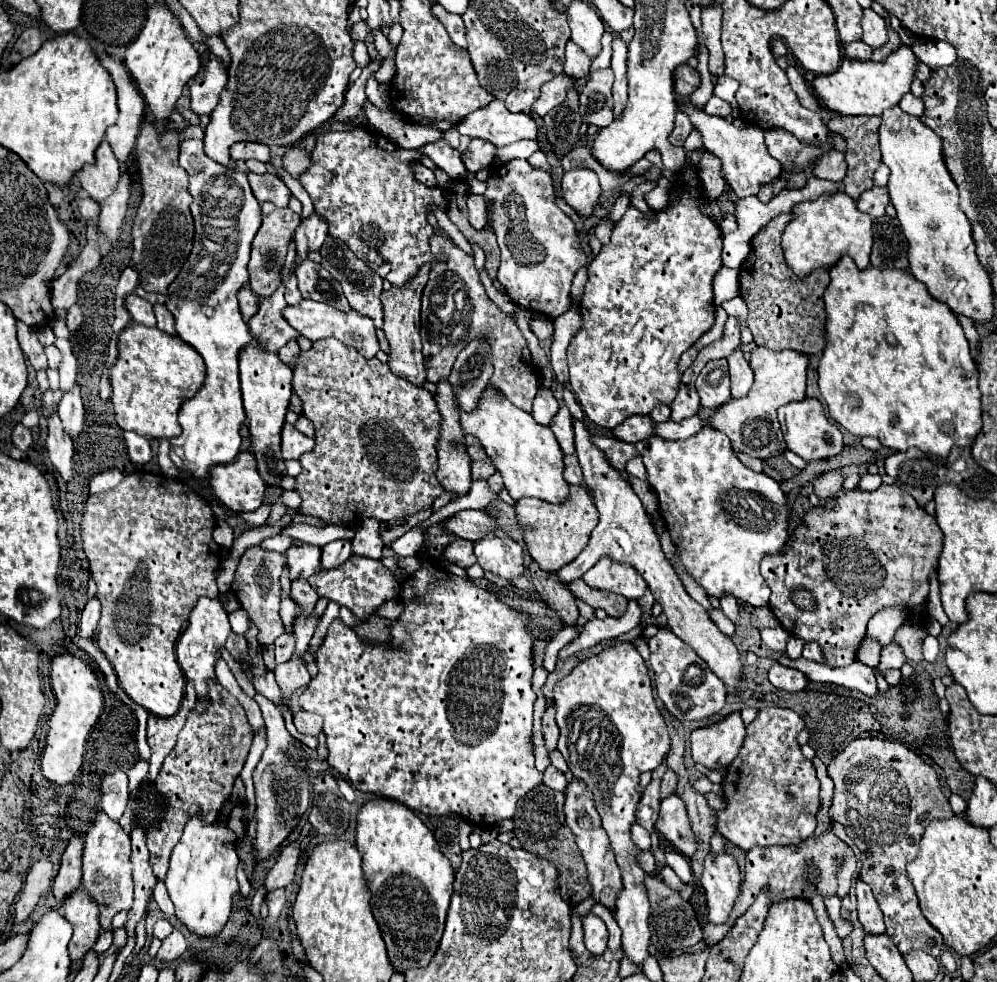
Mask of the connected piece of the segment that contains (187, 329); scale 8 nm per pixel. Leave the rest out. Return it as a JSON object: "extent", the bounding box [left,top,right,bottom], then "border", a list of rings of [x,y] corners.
{"extent":[166,140,260,478],"border":[[[184,140],[180,144],[180,164],[188,172],[190,194],[194,196],[190,210],[192,210],[192,216],[196,222],[196,232],[194,232],[196,240],[194,240],[194,248],[192,248],[186,264],[182,266],[182,272],[170,284],[170,294],[168,294],[170,298],[168,298],[166,308],[176,318],[176,334],[184,342],[192,344],[198,350],[198,354],[204,358],[206,380],[204,380],[204,386],[200,388],[200,392],[194,398],[186,400],[180,408],[178,420],[182,426],[182,434],[174,436],[170,440],[170,446],[182,446],[182,454],[174,454],[174,450],[170,450],[170,458],[180,470],[184,470],[196,478],[206,478],[212,466],[228,464],[228,462],[236,460],[236,456],[240,454],[240,444],[242,444],[240,426],[246,420],[246,412],[244,412],[244,404],[242,404],[240,378],[238,378],[238,352],[242,346],[246,346],[252,340],[252,332],[240,316],[236,292],[248,282],[246,266],[250,260],[250,244],[260,228],[260,202],[254,198],[246,174],[236,172],[232,166],[222,168],[214,160],[210,160],[204,154],[202,140]]]}

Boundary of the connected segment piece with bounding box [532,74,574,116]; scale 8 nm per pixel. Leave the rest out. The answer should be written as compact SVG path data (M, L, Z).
M566 74L556 76L552 82L546 82L542 86L540 98L532 104L532 112L536 112L538 116L546 116L554 106L558 106L566 98L566 90L572 86L574 86L574 80L568 78Z

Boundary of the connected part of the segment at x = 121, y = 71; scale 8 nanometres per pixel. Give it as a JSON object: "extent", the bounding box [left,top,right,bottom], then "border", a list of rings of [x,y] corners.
{"extent":[100,56,144,166],"border":[[[102,56],[100,60],[116,84],[118,108],[120,108],[120,118],[116,126],[106,130],[106,140],[112,146],[114,156],[126,166],[132,158],[140,124],[144,120],[144,98],[140,90],[134,86],[132,76],[122,62],[114,60],[112,56]]]}

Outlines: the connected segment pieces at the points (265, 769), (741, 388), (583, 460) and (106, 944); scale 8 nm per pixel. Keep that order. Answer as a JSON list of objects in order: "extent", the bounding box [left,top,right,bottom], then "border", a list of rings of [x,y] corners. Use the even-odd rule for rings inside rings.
[{"extent":[254,692,328,858],"border":[[[258,692],[254,700],[262,710],[262,718],[266,722],[268,730],[268,748],[264,750],[256,770],[254,770],[254,788],[256,788],[256,816],[258,816],[258,828],[256,828],[256,838],[254,838],[254,848],[260,858],[266,858],[270,852],[274,852],[286,838],[288,834],[298,826],[300,818],[308,810],[308,784],[310,784],[310,774],[318,770],[326,770],[328,762],[318,760],[316,750],[310,750],[284,726],[282,710],[274,702],[270,702]]]},{"extent":[728,348,754,398],"border":[[[740,348],[728,356],[728,368],[730,368],[730,382],[732,382],[732,386],[730,386],[732,398],[746,396],[754,382],[754,376],[752,376],[752,368]]]},{"extent":[558,418,742,692],"border":[[[574,418],[572,424],[574,424],[574,436],[576,436],[574,438],[576,440],[576,456],[578,456],[578,462],[580,462],[582,474],[584,474],[584,486],[592,494],[592,500],[600,512],[600,522],[594,528],[588,546],[580,552],[580,556],[576,560],[572,560],[562,570],[558,570],[558,578],[562,578],[564,584],[568,584],[576,578],[582,578],[592,568],[592,564],[596,564],[602,556],[606,556],[614,562],[634,566],[636,572],[646,580],[656,602],[664,608],[664,614],[668,618],[668,626],[674,630],[674,634],[680,636],[682,640],[686,640],[686,644],[690,644],[698,652],[698,656],[702,656],[702,660],[706,660],[706,664],[716,672],[716,676],[720,676],[724,680],[728,692],[736,692],[738,682],[742,678],[742,664],[740,664],[740,656],[738,656],[734,642],[728,636],[724,636],[718,630],[718,626],[710,620],[708,612],[688,596],[682,580],[674,572],[672,564],[666,560],[666,554],[662,552],[658,534],[656,534],[640,498],[632,490],[632,486],[626,484],[626,480],[620,476],[620,472],[608,462],[606,454],[592,442],[592,434],[584,426],[584,422]]]},{"extent":[94,930,112,958],"border":[[[102,930],[100,932],[100,938],[96,940],[96,944],[94,944],[94,950],[100,954],[100,958],[102,958],[102,954],[108,950],[112,946],[112,932],[110,930]]]}]

